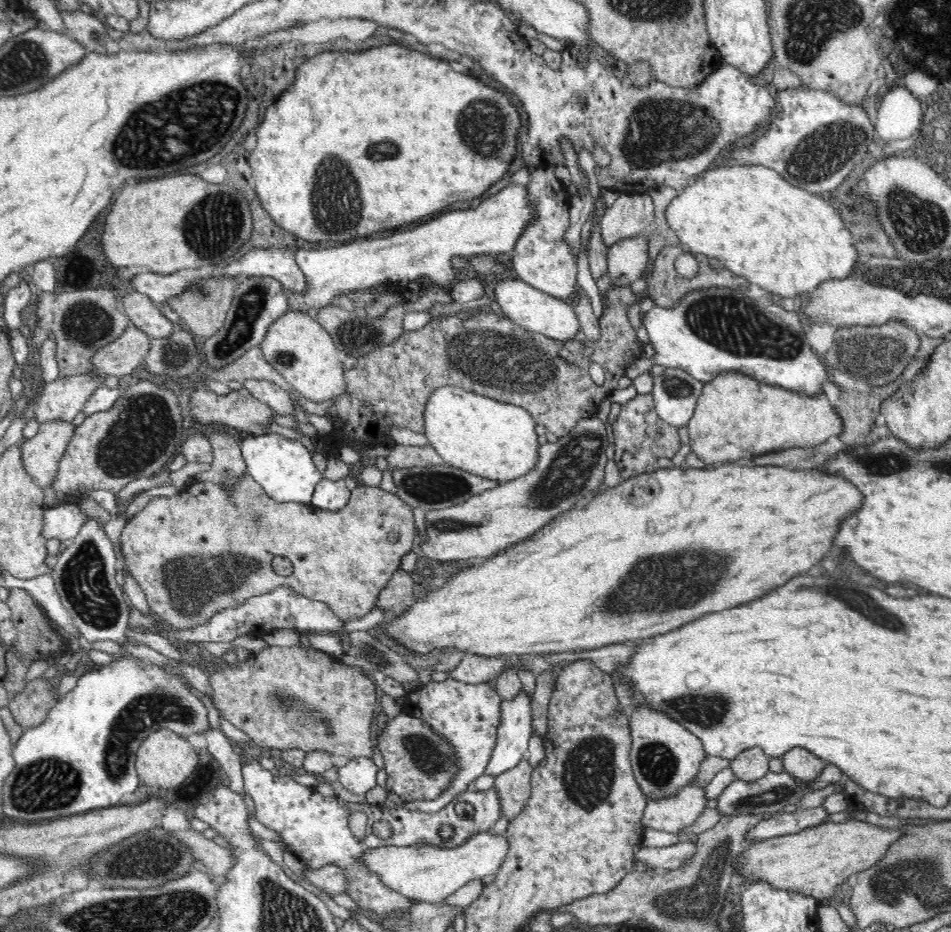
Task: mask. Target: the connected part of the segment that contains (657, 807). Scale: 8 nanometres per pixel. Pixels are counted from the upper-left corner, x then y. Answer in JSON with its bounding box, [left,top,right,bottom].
[642,786,706,836]

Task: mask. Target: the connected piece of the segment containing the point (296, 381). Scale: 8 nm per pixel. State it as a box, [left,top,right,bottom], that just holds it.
[260,310,348,404]

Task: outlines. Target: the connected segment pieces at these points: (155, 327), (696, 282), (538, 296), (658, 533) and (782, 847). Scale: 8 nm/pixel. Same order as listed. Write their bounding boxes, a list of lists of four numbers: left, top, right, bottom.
[[120,292,182,340],[646,246,744,308],[494,278,582,342],[384,464,864,662],[746,822,900,906]]

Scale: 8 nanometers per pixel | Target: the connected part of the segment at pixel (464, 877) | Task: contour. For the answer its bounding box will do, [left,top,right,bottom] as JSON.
[366,834,508,906]

